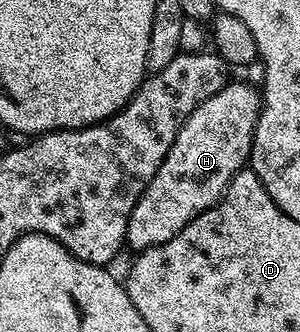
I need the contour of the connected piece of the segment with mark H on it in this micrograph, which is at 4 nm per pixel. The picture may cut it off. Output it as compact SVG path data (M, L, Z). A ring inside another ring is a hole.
M231 80L187 117L161 168L157 168L133 208L126 240L132 251L147 250L173 240L185 224L223 197L236 172L248 165L260 109L260 91Z

